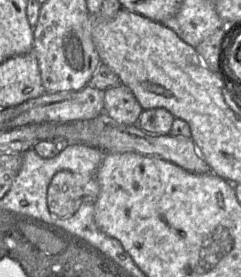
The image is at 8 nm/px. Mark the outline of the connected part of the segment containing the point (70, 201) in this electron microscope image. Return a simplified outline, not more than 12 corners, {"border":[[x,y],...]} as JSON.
{"border":[[61,170],[49,184],[51,213],[67,218],[84,199],[95,201],[95,178],[84,185]]}

